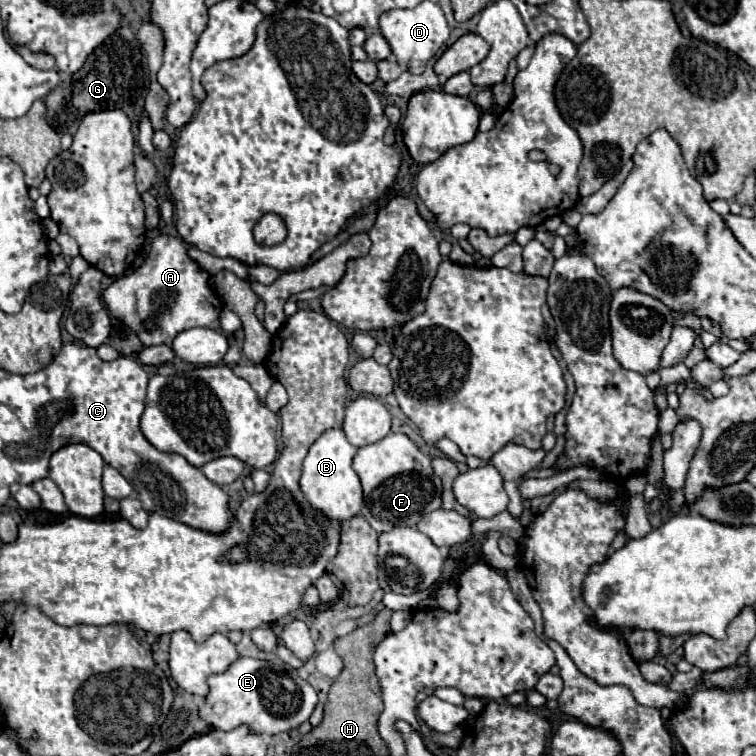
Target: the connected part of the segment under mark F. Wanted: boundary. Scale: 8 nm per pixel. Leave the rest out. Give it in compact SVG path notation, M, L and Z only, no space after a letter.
M389 434L383 440L359 448L353 458L365 494L361 516L375 532L391 532L393 526L415 526L425 514L441 506L441 478L433 472L431 458L423 454L405 434Z

